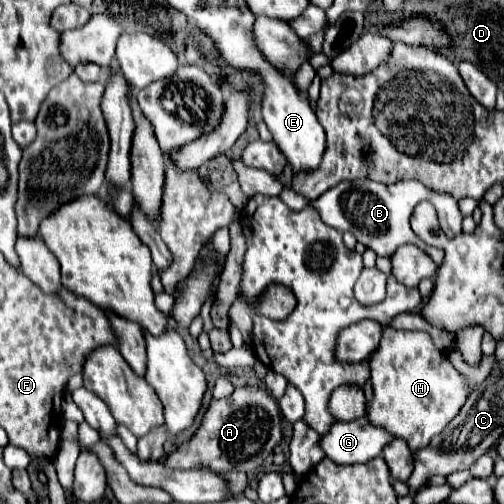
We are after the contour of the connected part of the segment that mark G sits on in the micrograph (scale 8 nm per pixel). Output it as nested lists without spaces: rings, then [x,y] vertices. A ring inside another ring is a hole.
[[[364,416],[354,422],[334,422],[326,434],[322,434],[318,446],[326,458],[338,464],[360,464],[382,454],[382,448],[392,436],[372,426]]]

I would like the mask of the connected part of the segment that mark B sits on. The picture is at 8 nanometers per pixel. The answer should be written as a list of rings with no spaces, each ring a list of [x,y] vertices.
[[[368,178],[354,182],[340,182],[334,188],[330,188],[326,194],[316,198],[312,206],[318,210],[324,224],[340,232],[350,230],[358,238],[358,242],[362,242],[366,248],[372,248],[378,256],[392,256],[400,244],[416,244],[426,254],[430,254],[432,260],[440,266],[444,260],[444,250],[428,246],[410,228],[412,210],[422,200],[432,202],[432,206],[438,210],[440,226],[448,238],[454,238],[462,232],[462,214],[458,210],[458,202],[448,194],[436,194],[428,190],[418,180],[400,180],[390,186],[382,182],[372,182]]]

